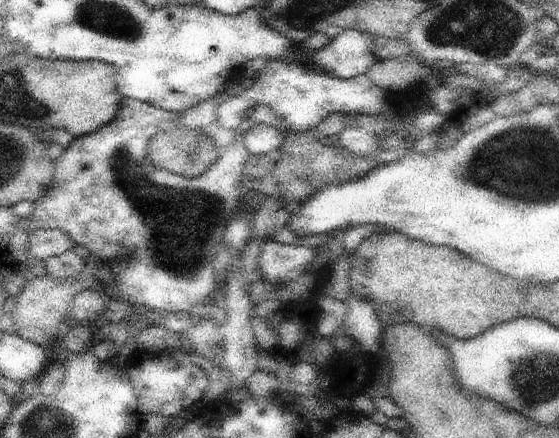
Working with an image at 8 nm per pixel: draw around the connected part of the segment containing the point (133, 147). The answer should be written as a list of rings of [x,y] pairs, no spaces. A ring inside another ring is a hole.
[[[122,96],[120,111],[110,123],[95,132],[87,133],[74,141],[55,161],[55,173],[48,185],[48,191],[42,199],[35,202],[30,216],[29,229],[60,229],[70,235],[79,247],[86,247],[92,255],[100,257],[104,263],[116,261],[120,251],[134,253],[138,259],[124,259],[120,265],[114,265],[114,281],[108,283],[102,293],[106,300],[125,299],[132,304],[139,303],[163,314],[189,314],[194,316],[196,309],[210,299],[221,294],[222,274],[214,265],[216,249],[223,241],[229,220],[237,213],[245,199],[242,188],[242,174],[246,174],[246,165],[251,156],[244,143],[244,133],[255,125],[266,124],[284,128],[284,121],[268,105],[256,105],[254,113],[235,130],[234,143],[226,149],[224,155],[202,175],[188,178],[166,169],[158,169],[148,155],[150,140],[164,130],[180,125],[181,113],[166,111],[149,103]]]

